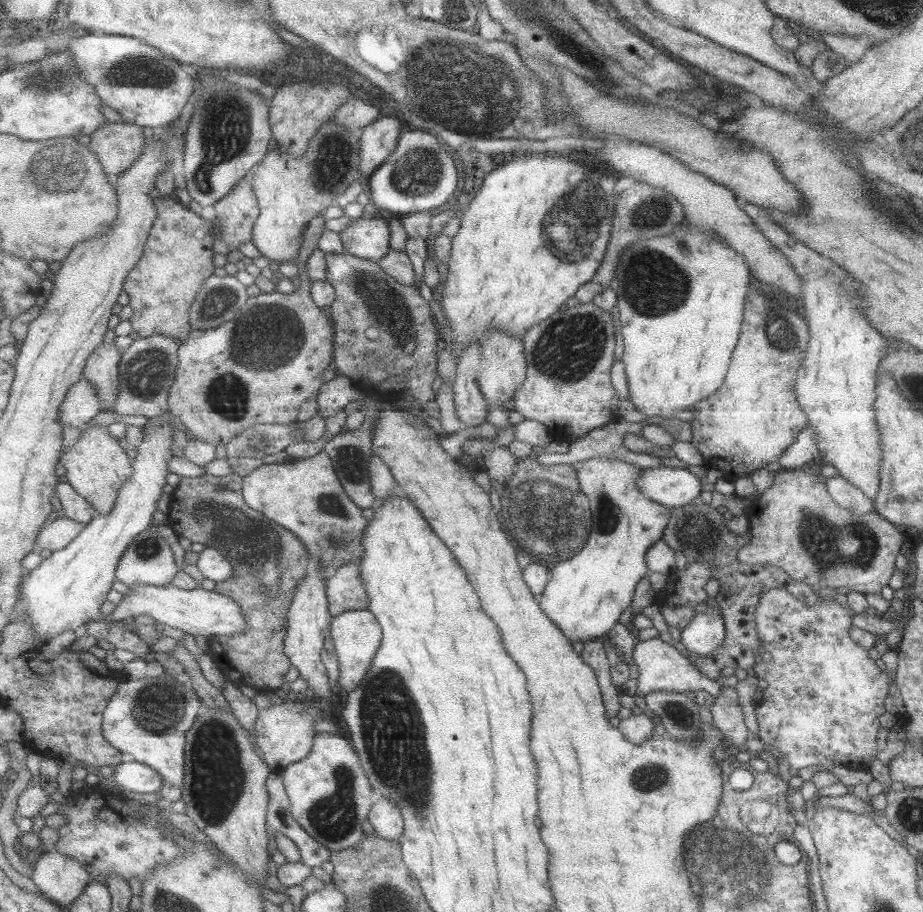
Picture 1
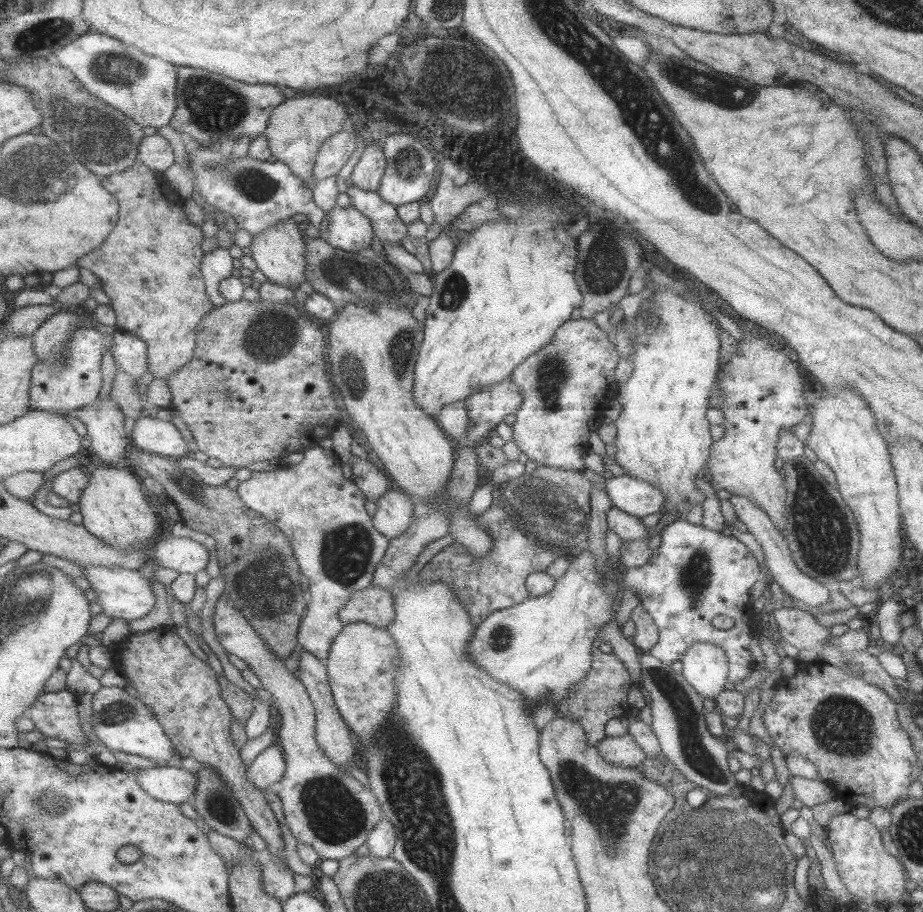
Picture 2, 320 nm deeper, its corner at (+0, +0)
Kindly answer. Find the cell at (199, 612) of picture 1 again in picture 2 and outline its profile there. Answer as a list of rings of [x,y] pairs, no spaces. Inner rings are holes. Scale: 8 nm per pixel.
[[[84,566],[84,574],[91,585],[91,590],[96,593],[96,603],[102,607],[105,615],[109,617],[126,618],[135,620],[149,614],[155,606],[155,594],[150,580],[139,571],[119,566]]]

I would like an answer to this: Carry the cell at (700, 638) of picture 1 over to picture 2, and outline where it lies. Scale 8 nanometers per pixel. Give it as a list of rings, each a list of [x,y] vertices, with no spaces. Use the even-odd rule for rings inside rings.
[[[696,642],[696,644],[693,644],[693,646],[685,651],[680,661],[683,666],[681,674],[685,677],[689,686],[692,686],[693,690],[697,694],[700,694],[703,699],[709,698],[714,700],[724,689],[724,684],[728,681],[728,661],[725,653],[719,647],[715,646],[715,644]]]

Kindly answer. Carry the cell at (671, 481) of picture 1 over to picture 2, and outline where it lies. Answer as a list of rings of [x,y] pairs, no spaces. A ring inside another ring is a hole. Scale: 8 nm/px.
[[[627,475],[605,479],[604,490],[613,507],[639,520],[659,512],[664,501],[660,490]]]

